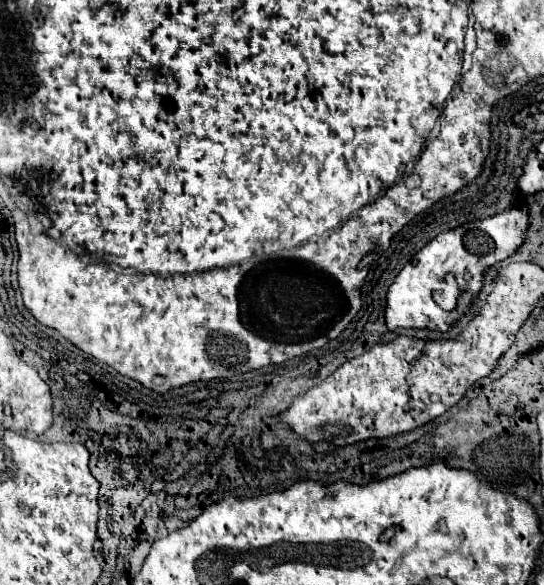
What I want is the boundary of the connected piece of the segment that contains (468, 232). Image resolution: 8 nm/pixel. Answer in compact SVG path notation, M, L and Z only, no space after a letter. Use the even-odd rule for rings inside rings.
M486 219L472 221L454 231L440 233L424 249L418 251L416 255L418 263L414 263L414 267L404 267L396 277L396 281L392 283L386 303L386 327L390 331L402 327L402 329L430 329L430 331L448 333L450 327L470 309L472 299L480 293L486 269L514 255L518 247L524 243L524 239L526 235L520 235L520 225L498 225L498 221L486 221ZM446 273L454 273L468 291L466 297L462 299L462 307L450 313L436 307L432 299L434 283Z

